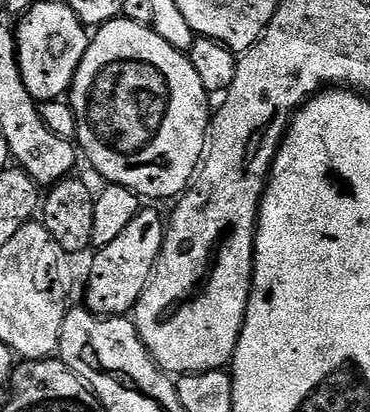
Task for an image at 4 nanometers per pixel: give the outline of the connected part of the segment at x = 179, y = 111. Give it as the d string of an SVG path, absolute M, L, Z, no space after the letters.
M120 17L110 19L96 31L99 32L90 36L87 52L69 92L69 102L79 126L78 146L108 184L127 187L140 197L174 200L182 196L196 178L207 147L213 111L207 108L209 96L201 85L201 77L197 77L190 58L173 49L173 45L148 24Z

